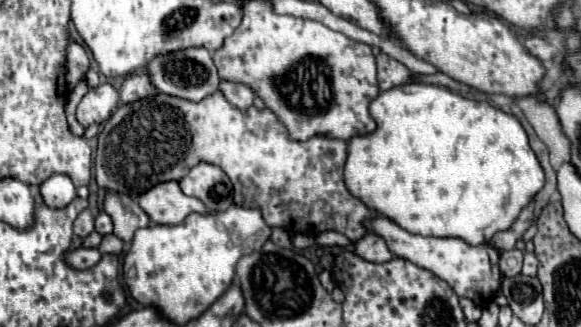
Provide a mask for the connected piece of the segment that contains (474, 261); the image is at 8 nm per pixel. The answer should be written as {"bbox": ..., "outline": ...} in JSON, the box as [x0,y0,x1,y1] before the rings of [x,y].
{"bbox":[363,214,501,306],"outline":[[[381,214],[365,220],[363,226],[367,228],[367,232],[379,234],[395,256],[405,258],[405,260],[433,272],[435,276],[445,280],[455,290],[457,296],[465,296],[465,298],[473,300],[477,306],[487,306],[495,298],[495,294],[501,286],[499,252],[491,244],[469,246],[467,242],[463,242],[459,238],[427,238],[427,236],[411,234]]]}

